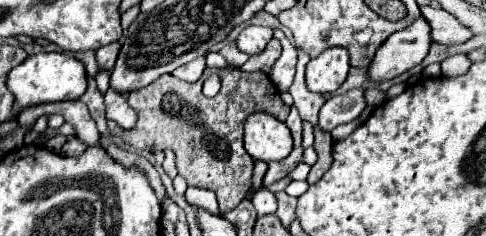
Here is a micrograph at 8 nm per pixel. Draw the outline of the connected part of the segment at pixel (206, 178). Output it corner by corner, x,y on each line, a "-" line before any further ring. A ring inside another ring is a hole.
206,68
202,78
194,84
166,74
146,88
130,92
128,102
140,114
140,120
134,130
120,130
122,140
142,150
174,150
178,172
186,178
188,186
216,192
222,214
236,208
252,186
254,160
242,146
246,116
256,110
274,110
274,116
280,122
286,122
290,112
288,106
284,106
278,88
266,74
242,72
240,68
-
210,74
222,76
222,90
214,98
202,94
202,84

